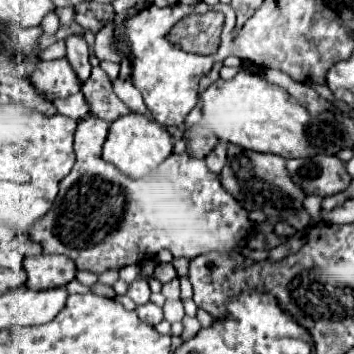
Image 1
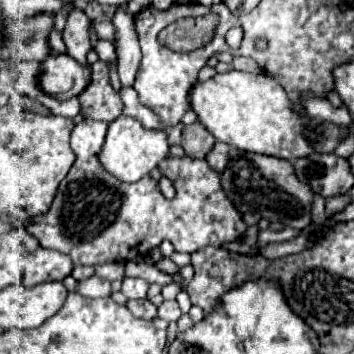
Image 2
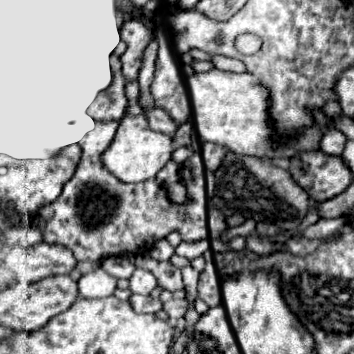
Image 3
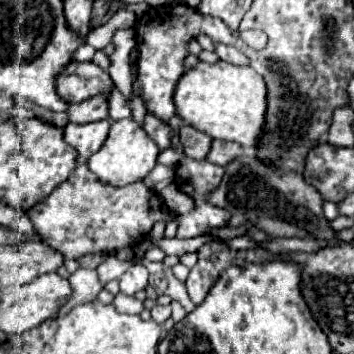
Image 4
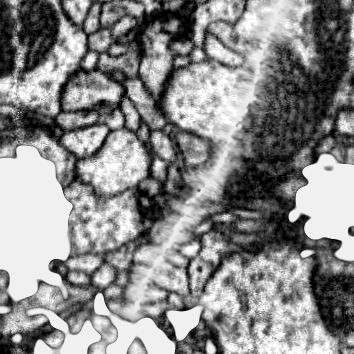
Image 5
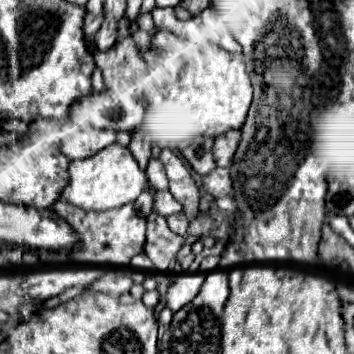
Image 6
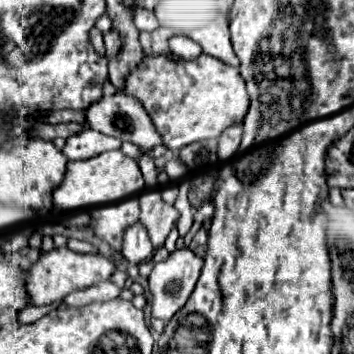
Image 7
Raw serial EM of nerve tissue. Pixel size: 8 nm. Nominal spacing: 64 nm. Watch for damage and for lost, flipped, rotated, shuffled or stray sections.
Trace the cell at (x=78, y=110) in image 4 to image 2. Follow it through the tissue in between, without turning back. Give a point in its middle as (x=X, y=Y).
(x=100, y=102)

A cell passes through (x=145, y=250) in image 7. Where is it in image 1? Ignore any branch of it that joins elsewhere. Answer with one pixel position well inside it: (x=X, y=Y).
(x=139, y=292)

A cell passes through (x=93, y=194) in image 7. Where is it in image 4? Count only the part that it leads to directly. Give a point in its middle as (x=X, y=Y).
(x=129, y=155)

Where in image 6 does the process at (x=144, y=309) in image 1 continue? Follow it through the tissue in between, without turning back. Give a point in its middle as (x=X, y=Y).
(x=114, y=284)

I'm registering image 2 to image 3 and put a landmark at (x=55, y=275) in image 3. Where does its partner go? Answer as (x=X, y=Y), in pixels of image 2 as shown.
(x=47, y=276)

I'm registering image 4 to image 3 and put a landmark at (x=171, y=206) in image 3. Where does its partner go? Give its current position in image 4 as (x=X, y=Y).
(x=163, y=207)

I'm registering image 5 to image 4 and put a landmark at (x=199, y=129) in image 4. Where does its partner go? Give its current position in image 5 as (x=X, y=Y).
(x=198, y=134)

